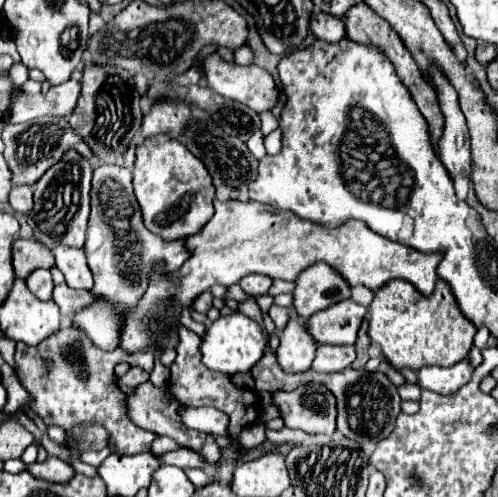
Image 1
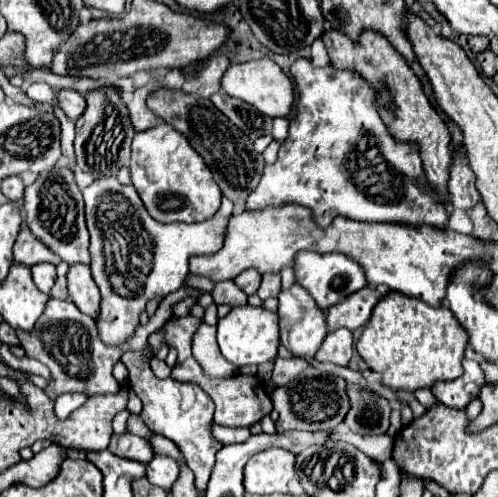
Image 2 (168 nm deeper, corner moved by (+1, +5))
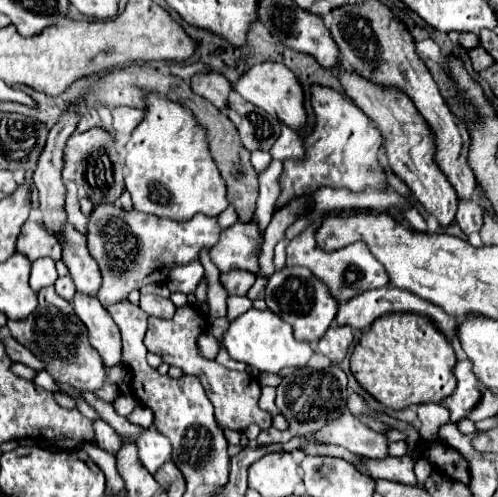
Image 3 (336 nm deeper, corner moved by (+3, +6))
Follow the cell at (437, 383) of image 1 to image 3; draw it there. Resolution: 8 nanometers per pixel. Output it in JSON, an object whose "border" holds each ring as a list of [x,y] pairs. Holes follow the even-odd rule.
{"border":[[[468,359],[458,361],[454,367],[454,375],[458,379],[458,387],[454,389],[452,395],[448,395],[440,403],[450,411],[452,423],[466,417],[476,407],[476,403],[480,401],[480,395],[482,395],[482,385],[472,371],[472,361],[468,361]]]}

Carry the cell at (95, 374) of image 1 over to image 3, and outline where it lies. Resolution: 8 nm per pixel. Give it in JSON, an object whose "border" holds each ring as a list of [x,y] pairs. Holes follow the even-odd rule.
{"border":[[[46,287],[38,291],[38,307],[34,309],[32,317],[24,321],[8,321],[8,329],[12,337],[28,347],[36,357],[46,363],[46,371],[60,383],[70,383],[82,391],[96,391],[104,385],[106,369],[100,353],[92,349],[88,341],[86,325],[76,317],[72,305],[56,295],[54,287]]]}

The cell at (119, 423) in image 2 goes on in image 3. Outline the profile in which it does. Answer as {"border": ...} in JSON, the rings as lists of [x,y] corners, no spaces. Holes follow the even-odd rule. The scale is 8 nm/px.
{"border":[[[118,395],[118,399],[112,405],[114,405],[116,413],[120,413],[122,417],[126,417],[136,407],[136,399],[132,395]]]}

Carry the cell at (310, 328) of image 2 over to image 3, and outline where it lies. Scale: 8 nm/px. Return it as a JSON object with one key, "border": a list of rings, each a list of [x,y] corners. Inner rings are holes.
{"border":[[[284,267],[282,271],[272,273],[266,285],[266,303],[270,311],[280,313],[280,317],[294,327],[294,337],[298,341],[310,345],[316,345],[316,341],[326,333],[338,311],[338,303],[330,297],[328,289],[324,289],[324,283],[312,277],[304,267]]]}

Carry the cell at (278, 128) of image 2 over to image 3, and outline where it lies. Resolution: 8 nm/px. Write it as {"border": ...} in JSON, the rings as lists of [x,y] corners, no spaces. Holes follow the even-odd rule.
{"border":[[[282,125],[278,139],[270,149],[270,155],[278,161],[302,157],[304,155],[304,145],[302,145],[302,137],[298,135],[298,131],[290,129],[288,125]]]}

